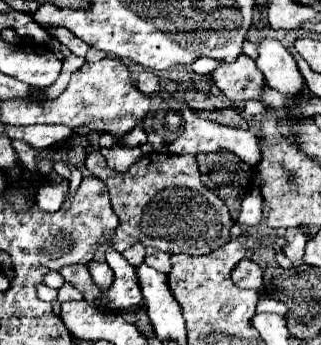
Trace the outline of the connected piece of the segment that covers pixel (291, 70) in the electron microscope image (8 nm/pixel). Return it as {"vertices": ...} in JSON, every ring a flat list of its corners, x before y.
{"vertices":[[265,37,257,45,257,67,265,75,265,81,269,87,289,93,289,95,299,95,303,87,303,75,299,73,295,59,291,53,275,39]]}

